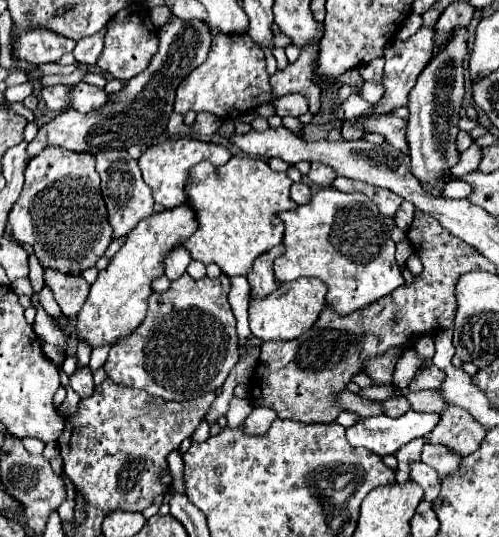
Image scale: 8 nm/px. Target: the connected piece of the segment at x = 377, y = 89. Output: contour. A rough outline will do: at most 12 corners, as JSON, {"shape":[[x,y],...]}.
{"shape":[[365,81],[361,97],[377,103],[383,97],[383,85]]}

